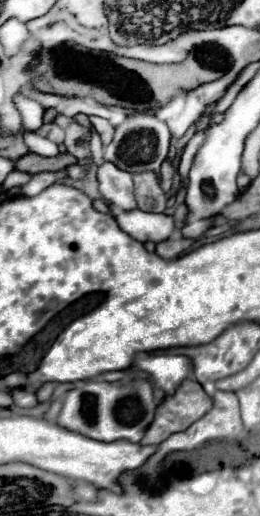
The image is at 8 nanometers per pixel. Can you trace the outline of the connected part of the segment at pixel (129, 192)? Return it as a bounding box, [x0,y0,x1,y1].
[98,163,136,211]

